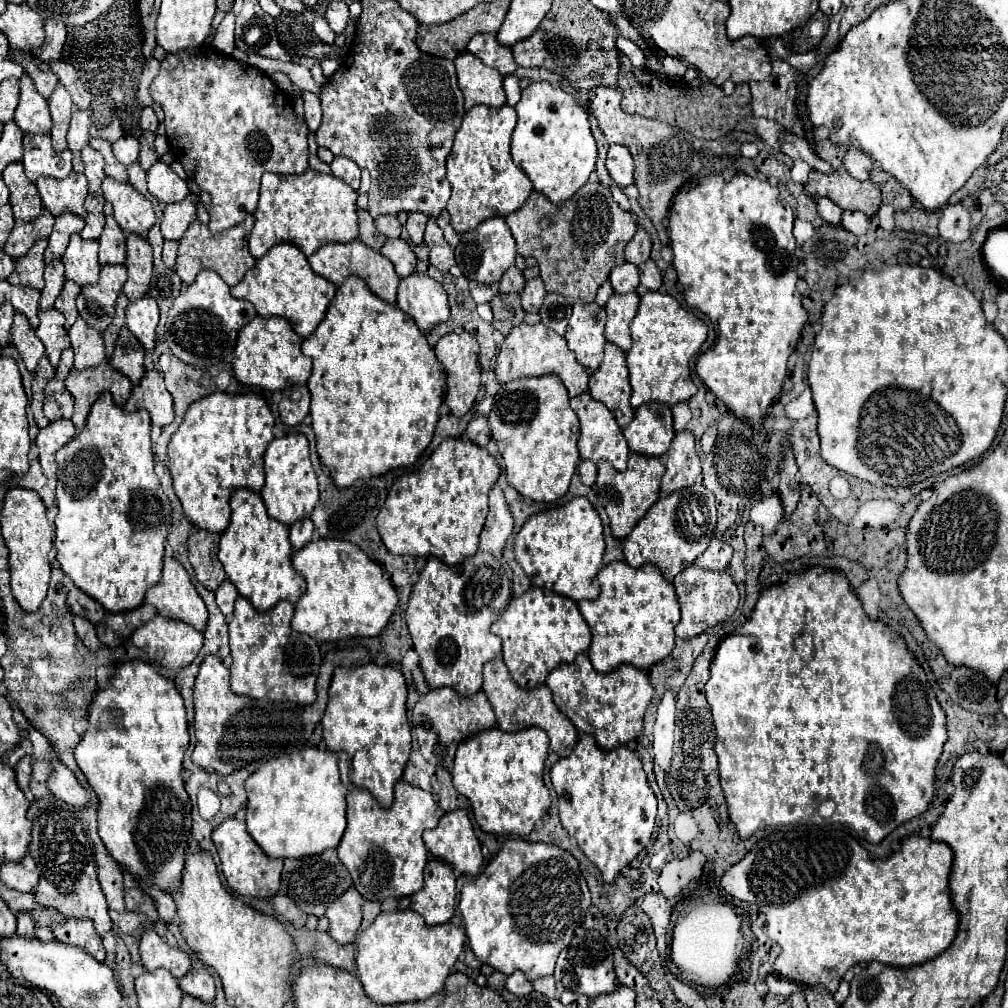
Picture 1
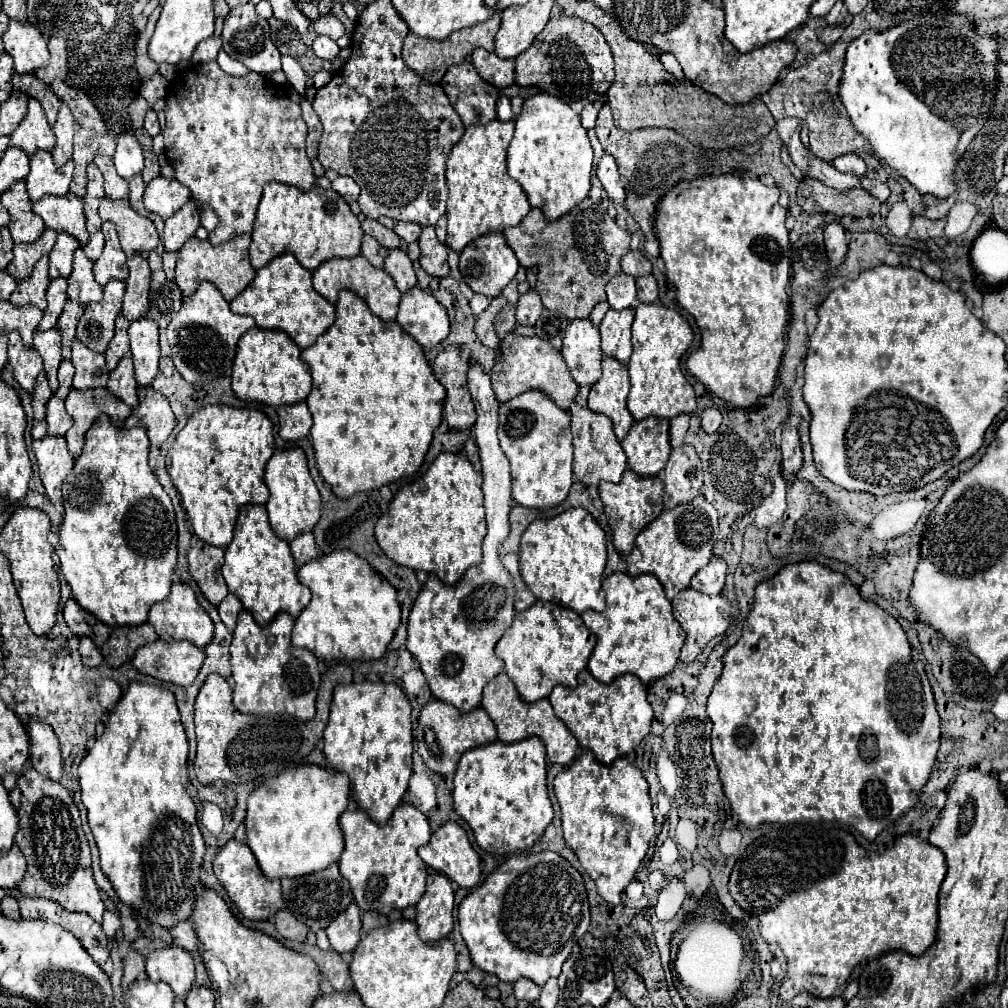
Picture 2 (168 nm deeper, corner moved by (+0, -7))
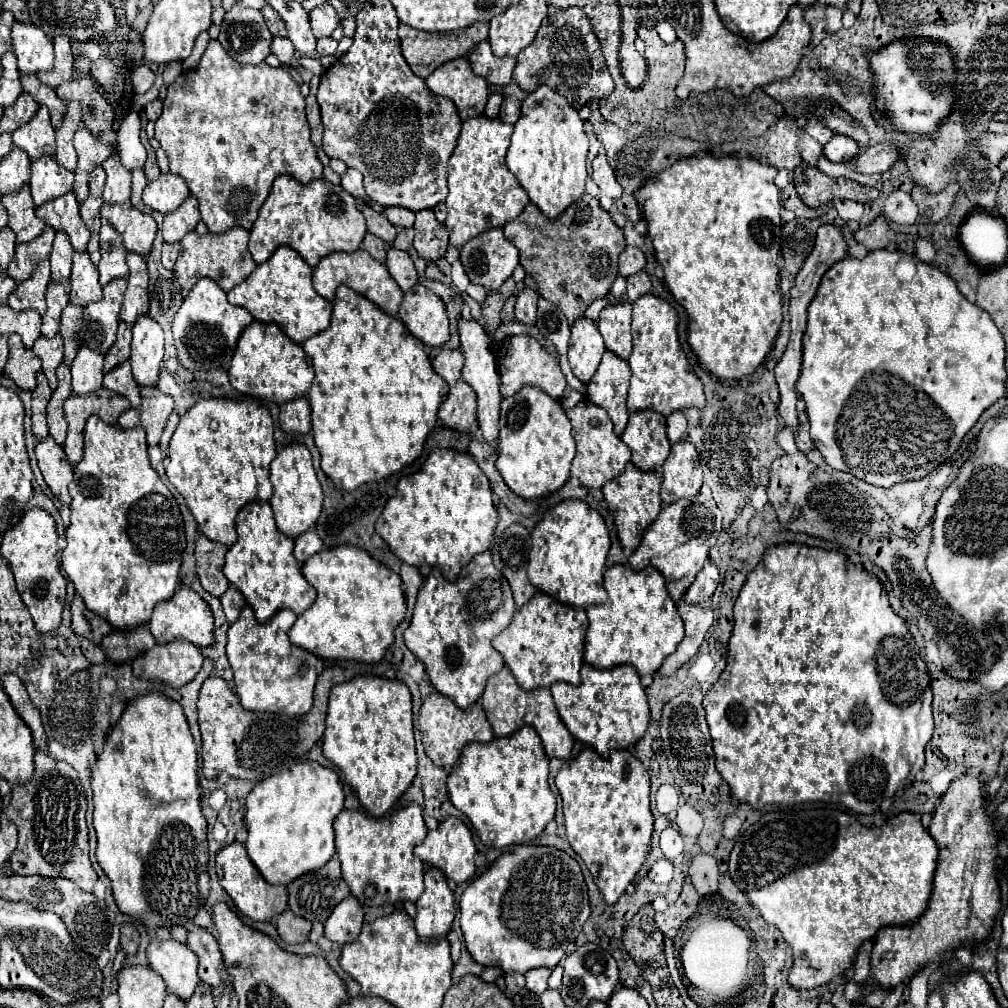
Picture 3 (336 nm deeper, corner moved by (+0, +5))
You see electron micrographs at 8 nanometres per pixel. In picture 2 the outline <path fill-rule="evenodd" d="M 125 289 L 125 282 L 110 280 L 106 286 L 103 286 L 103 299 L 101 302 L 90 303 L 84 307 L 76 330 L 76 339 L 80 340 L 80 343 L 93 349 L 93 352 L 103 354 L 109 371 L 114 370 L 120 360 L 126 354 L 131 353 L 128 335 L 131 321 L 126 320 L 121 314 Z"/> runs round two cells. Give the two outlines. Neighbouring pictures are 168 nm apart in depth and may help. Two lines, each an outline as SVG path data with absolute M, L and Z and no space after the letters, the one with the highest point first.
M110 280L103 286L101 302L87 304L78 321L76 339L93 352L104 355L114 337L115 320L122 310L125 282Z
M120 313L115 320L114 337L110 340L106 352L104 352L105 363L109 371L114 370L120 360L131 353L129 344L128 328L131 321L126 320Z

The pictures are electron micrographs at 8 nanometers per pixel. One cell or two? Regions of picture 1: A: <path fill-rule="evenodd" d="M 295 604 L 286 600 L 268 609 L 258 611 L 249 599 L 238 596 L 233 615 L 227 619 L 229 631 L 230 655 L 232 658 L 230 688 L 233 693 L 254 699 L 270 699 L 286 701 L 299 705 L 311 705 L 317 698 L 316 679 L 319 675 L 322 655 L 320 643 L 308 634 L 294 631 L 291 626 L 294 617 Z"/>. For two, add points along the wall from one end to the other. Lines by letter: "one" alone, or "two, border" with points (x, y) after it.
A: one

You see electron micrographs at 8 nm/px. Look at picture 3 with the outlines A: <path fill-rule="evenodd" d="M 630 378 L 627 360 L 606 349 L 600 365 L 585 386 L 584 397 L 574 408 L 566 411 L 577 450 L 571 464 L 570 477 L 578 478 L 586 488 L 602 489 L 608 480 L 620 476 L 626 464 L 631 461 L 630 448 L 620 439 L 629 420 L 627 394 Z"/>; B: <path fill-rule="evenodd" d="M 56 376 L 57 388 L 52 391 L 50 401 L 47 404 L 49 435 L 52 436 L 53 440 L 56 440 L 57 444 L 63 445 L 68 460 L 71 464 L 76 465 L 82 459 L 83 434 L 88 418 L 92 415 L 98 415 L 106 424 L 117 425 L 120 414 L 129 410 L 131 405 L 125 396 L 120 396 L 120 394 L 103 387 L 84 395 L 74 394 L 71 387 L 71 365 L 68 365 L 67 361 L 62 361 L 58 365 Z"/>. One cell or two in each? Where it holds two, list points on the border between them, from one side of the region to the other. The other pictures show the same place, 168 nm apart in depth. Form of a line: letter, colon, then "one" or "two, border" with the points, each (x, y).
A: two, border (584, 396), (605, 411), (611, 420), (612, 430), (619, 437)
B: two, border (73, 393), (62, 405), (62, 411), (66, 420), (66, 434), (63, 445)

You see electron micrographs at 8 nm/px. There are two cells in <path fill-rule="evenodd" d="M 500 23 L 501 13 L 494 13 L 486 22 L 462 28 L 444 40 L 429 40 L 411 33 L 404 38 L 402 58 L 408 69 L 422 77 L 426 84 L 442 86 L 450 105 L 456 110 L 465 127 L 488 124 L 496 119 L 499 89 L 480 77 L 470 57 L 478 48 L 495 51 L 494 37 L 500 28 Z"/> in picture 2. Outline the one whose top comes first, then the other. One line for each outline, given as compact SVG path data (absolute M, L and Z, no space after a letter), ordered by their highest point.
M494 13L486 22L475 24L469 28L462 28L462 30L451 34L444 40L429 40L409 33L408 36L404 38L402 58L406 66L408 66L408 69L422 77L426 84L431 86L439 85L448 67L470 59L474 50L484 48L488 51L495 51L494 37L500 28L500 23L501 13Z
M470 59L448 67L439 86L465 127L496 119L499 89L480 77Z

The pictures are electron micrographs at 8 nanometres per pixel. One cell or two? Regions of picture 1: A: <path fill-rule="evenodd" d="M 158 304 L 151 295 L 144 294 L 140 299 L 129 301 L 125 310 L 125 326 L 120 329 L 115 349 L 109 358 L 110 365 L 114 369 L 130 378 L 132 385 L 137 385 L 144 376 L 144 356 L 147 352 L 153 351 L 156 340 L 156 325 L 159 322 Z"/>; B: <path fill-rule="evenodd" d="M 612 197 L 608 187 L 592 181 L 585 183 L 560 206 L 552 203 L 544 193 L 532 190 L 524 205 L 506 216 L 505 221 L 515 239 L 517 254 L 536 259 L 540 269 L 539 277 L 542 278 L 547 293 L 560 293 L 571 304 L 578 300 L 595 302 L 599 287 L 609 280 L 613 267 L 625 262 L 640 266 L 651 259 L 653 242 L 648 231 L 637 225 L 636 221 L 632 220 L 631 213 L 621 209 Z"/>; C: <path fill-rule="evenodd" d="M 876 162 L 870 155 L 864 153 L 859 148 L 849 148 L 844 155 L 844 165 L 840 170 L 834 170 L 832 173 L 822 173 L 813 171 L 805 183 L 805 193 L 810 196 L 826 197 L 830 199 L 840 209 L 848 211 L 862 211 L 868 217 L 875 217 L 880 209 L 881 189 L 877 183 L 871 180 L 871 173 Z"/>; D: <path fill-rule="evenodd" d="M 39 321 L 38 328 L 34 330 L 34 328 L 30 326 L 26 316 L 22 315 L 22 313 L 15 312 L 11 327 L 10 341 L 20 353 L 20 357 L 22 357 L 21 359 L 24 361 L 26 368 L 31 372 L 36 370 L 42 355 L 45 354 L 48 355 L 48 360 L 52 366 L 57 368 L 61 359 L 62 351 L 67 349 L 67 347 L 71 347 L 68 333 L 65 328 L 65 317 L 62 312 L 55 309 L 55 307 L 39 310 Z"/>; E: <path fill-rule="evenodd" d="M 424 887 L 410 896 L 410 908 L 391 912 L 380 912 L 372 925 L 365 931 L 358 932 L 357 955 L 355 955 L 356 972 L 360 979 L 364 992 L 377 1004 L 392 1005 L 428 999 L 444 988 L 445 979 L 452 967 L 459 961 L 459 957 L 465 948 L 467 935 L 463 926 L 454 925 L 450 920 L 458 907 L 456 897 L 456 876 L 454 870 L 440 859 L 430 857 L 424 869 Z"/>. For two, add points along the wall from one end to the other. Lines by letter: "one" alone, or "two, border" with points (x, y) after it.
A: two, border (124, 326), (135, 336), (146, 352)
B: two, border (638, 225), (637, 231), (625, 244), (624, 258), (626, 261)
C: two, border (843, 168), (858, 180), (870, 180)
D: two, border (35, 330), (35, 334), (42, 343), (45, 353)
E: two, border (410, 908), (415, 910), (428, 925), (449, 921)

